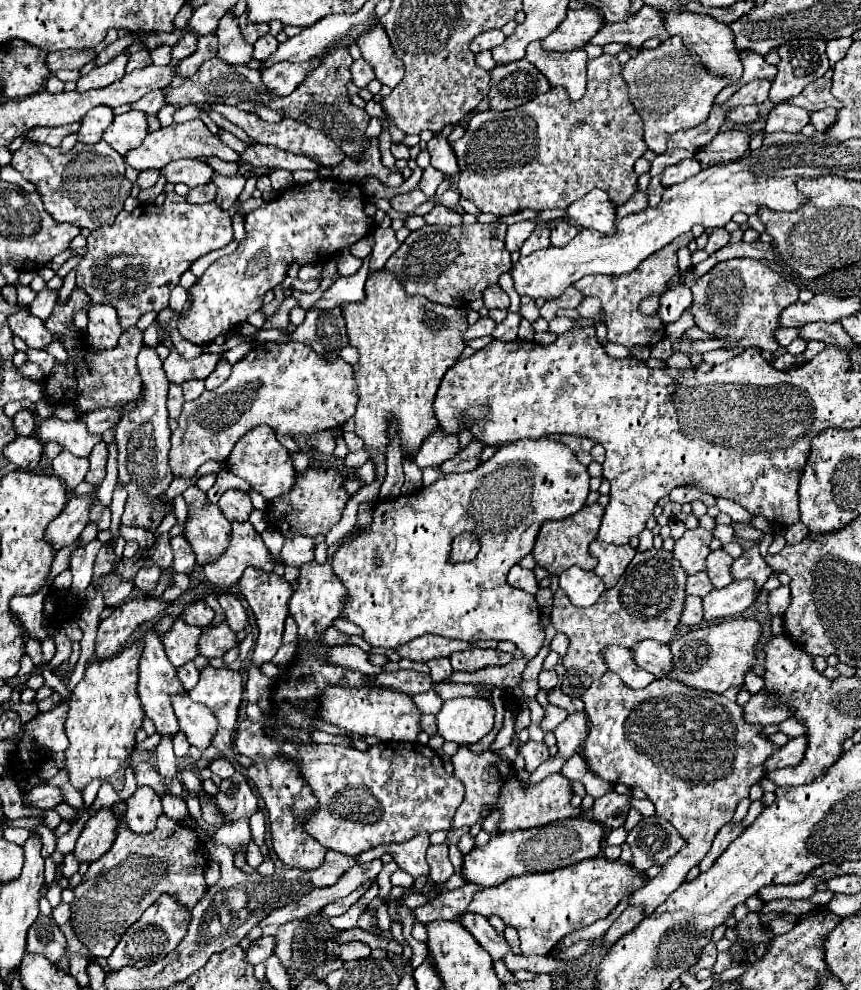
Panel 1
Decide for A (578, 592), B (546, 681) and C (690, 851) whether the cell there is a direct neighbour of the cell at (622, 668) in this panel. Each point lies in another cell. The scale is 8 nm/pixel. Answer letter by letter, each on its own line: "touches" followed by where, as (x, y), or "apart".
A: apart
B: apart
C: touches (624, 682)

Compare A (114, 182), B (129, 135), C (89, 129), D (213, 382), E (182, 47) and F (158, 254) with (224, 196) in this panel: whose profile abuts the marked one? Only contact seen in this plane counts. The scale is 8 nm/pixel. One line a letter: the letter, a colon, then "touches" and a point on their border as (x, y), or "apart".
A: apart
B: apart
C: apart
D: apart
E: apart
F: touches (220, 207)

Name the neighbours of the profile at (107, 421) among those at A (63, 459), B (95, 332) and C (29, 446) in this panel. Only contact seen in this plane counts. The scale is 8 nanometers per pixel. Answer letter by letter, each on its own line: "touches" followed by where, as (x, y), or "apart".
A: apart
B: apart
C: apart

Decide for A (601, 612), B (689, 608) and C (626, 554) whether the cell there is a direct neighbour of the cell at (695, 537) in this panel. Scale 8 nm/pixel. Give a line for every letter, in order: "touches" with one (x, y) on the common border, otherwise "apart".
A: touches (679, 563)
B: apart
C: apart

